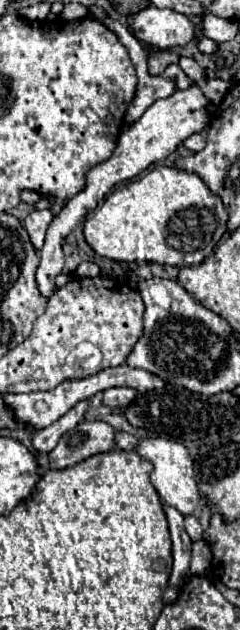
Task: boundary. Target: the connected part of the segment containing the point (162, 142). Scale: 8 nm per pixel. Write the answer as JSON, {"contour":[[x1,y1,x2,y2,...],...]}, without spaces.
{"contour":[[193,85,191,89,185,89,185,91,175,91,167,99,155,101,141,115,139,121,135,121,131,127,121,131,113,155,87,171,87,175,85,175,87,183,85,183,83,191,79,191,75,197,71,197,65,203,65,207,61,209,61,213,57,217,53,217,53,221,47,229,47,235,45,235,45,245,39,249,41,263,37,267,37,285,45,297,51,297,51,293,55,291,55,277,61,273,63,263,65,263,65,255,61,249,65,235,69,235,87,217,89,209,97,207,97,203,111,191,113,185,137,177,149,165,163,161,167,155,171,155,189,135,199,133,203,129,203,125,209,123,207,105,209,105,209,101,205,99,203,91,197,85]]}

